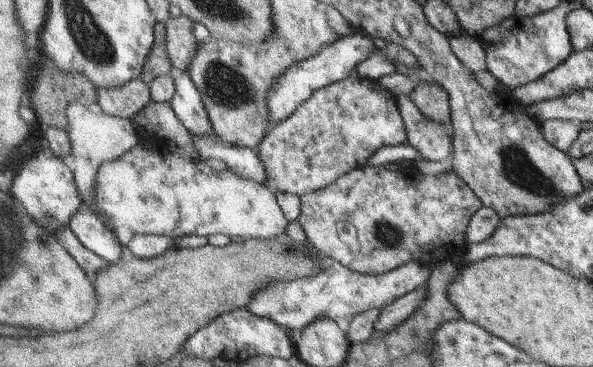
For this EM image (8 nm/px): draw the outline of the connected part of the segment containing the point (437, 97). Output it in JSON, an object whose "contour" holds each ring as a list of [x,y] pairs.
{"contour":[[[423,81],[416,83],[414,91],[409,93],[408,97],[421,110],[423,116],[441,122],[441,126],[448,127],[450,131],[448,96],[438,83],[429,84]]]}

